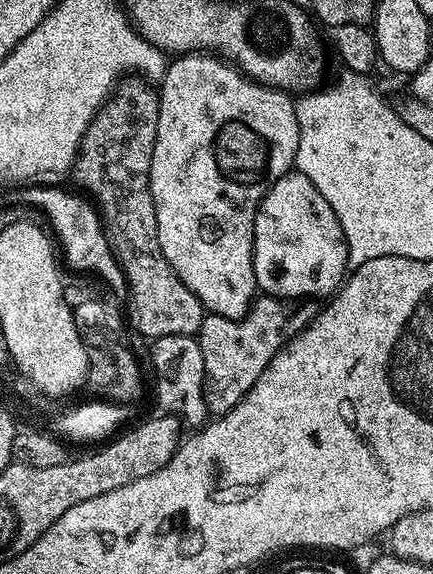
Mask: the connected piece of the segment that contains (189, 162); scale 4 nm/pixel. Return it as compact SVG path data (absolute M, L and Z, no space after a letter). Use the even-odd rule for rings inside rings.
M182 53L169 60L165 75L160 80L162 91L158 97L158 124L156 125L156 145L152 149L152 165L150 166L150 192L156 209L156 225L158 226L158 244L176 277L196 293L196 297L207 312L229 319L242 319L250 313L250 305L256 298L258 282L254 272L254 218L263 197L280 181L280 177L289 175L294 167L294 158L298 148L298 122L296 121L295 100L287 92L276 87L268 87L264 83L246 78L237 67L226 62L214 53Z

